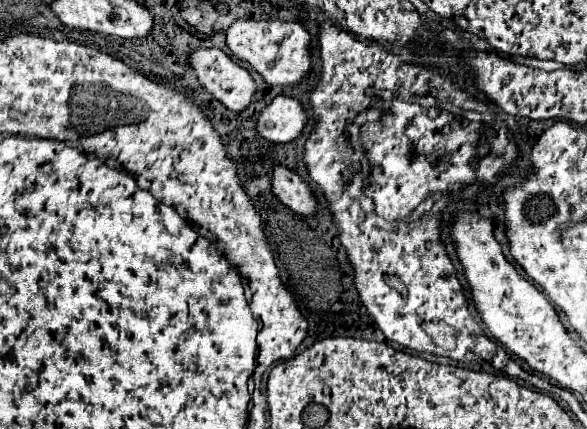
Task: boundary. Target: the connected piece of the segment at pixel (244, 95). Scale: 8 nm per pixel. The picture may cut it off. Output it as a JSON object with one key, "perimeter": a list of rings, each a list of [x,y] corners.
{"perimeter":[[[200,48],[190,56],[190,66],[198,72],[200,84],[218,100],[222,102],[228,110],[232,112],[242,112],[250,106],[254,94],[256,94],[256,82],[252,80],[250,72],[236,64],[228,54],[224,54],[218,48]]]}

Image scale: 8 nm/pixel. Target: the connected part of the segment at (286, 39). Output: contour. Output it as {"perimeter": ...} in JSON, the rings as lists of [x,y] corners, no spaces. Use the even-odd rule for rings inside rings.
{"perimeter":[[[236,20],[228,30],[226,44],[236,58],[250,64],[272,86],[296,86],[312,70],[310,34],[300,22]]]}

